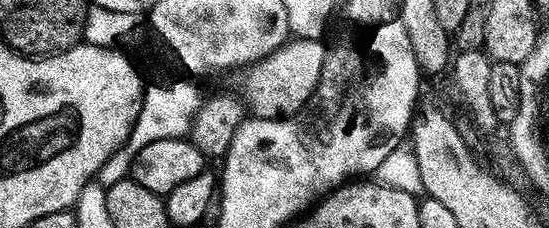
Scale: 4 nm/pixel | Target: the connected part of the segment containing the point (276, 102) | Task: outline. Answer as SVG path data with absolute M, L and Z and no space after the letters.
M312 37L290 39L274 53L245 66L240 73L240 96L249 112L256 117L289 117L297 114L309 101L322 74L328 52L327 46L322 46L322 43Z

